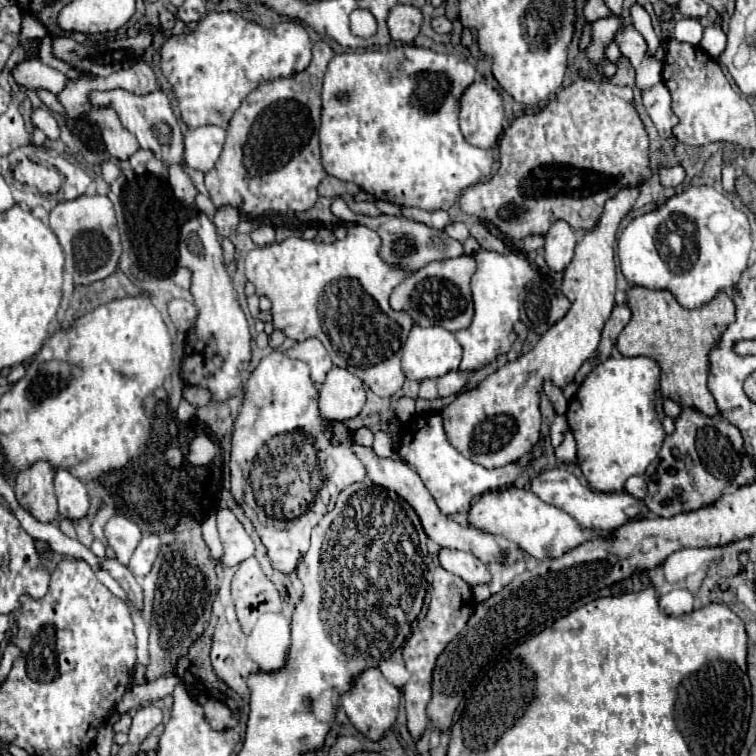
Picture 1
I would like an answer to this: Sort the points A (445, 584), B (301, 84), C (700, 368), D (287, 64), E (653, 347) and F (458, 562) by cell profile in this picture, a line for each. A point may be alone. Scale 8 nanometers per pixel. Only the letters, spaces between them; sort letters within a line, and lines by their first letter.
A
B
C E
D
F

